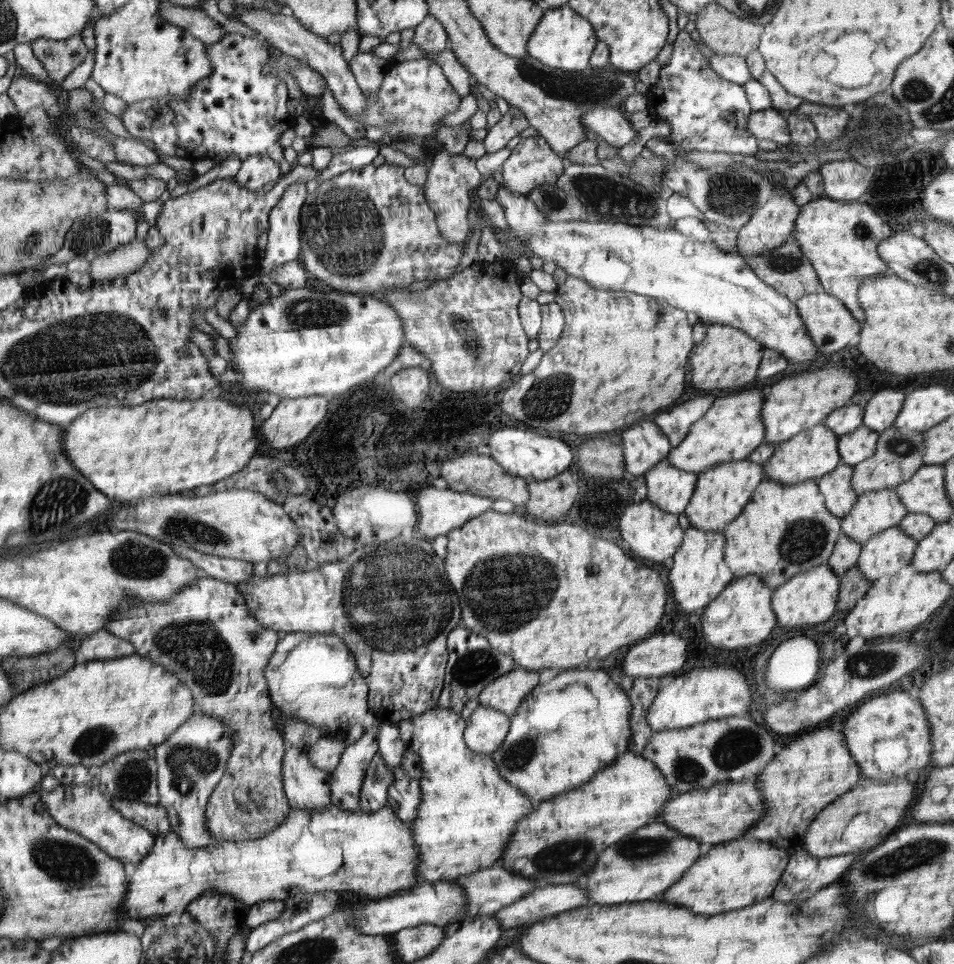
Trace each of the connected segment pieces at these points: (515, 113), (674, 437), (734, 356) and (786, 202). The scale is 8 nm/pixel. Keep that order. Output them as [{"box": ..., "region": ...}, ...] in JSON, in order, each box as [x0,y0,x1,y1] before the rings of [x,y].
[{"box":[483,104,528,152],"region":[[[509,104],[509,109],[503,117],[493,127],[487,128],[488,133],[483,140],[485,152],[502,150],[514,136],[518,136],[528,126],[527,116],[524,116],[522,110]]]},{"box":[654,396,714,449],"region":[[[696,396],[686,400],[684,404],[675,406],[670,412],[662,412],[656,416],[654,424],[664,431],[672,449],[680,445],[688,435],[690,428],[712,407],[714,396]]]},{"box":[690,324,764,390],"region":[[[721,324],[708,325],[706,338],[694,348],[690,356],[690,376],[698,388],[704,390],[730,390],[742,388],[757,377],[764,347],[743,330]]]},{"box":[737,193,800,258],"region":[[[776,193],[765,203],[750,215],[750,220],[737,233],[737,250],[744,258],[770,253],[793,238],[792,229],[800,210],[792,196]]]}]

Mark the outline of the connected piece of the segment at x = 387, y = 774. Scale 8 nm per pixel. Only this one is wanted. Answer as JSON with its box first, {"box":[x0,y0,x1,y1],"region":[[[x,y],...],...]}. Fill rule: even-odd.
{"box":[359,753,394,812],"region":[[[378,753],[372,758],[359,794],[359,805],[364,812],[377,811],[387,805],[389,786],[393,783],[394,770],[385,765]]]}

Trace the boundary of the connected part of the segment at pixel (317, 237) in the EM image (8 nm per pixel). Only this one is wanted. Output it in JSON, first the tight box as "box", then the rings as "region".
{"box":[301,162,467,295],"region":[[[385,162],[378,167],[370,163],[322,180],[315,192],[307,194],[302,214],[304,256],[301,262],[312,276],[332,290],[371,295],[404,289],[422,280],[436,280],[439,284],[442,279],[453,276],[454,268],[464,258],[467,240],[446,242],[442,238],[435,213],[428,206],[425,187],[408,183],[403,175],[404,169],[394,163]]]}

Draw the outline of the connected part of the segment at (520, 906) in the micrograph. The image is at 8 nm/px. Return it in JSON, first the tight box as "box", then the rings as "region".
{"box":[492,884,590,929],"region":[[[575,884],[538,886],[520,901],[498,910],[492,918],[506,929],[528,926],[566,910],[590,904],[588,891]]]}

